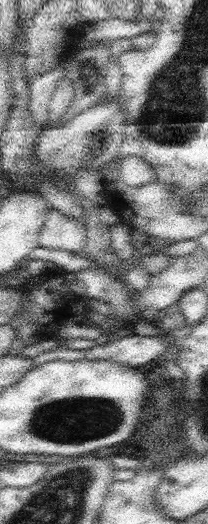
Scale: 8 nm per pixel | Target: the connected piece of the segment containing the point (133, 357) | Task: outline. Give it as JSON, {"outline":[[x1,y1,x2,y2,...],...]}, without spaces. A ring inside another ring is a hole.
{"outline":[[135,332,131,336,109,340,105,346,93,346,85,352,79,350,67,350,67,348,53,348,33,358,33,368,39,368,41,364,63,360,63,362,79,362,79,360,107,360,115,364,123,364,127,368,137,368,141,364,147,364,155,358,165,356,167,344,153,336,137,336]]}

